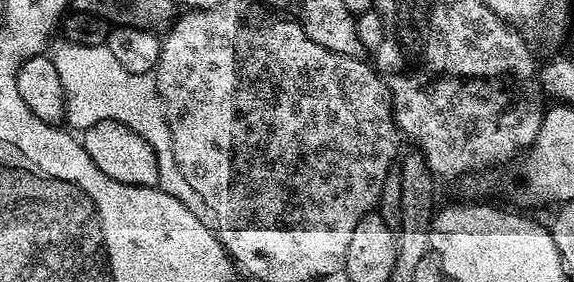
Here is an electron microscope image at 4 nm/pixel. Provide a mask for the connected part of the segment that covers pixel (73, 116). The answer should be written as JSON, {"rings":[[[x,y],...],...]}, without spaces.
{"rings":[[[63,41],[60,44],[53,51],[53,58],[57,74],[61,77],[61,89],[65,89],[66,126],[82,129],[97,125],[97,121],[117,121],[133,129],[133,133],[145,137],[145,141],[153,145],[153,153],[157,153],[159,190],[169,193],[169,197],[177,197],[177,201],[181,201],[181,205],[185,205],[185,209],[189,209],[197,221],[213,224],[213,212],[209,210],[209,205],[205,205],[193,185],[185,181],[185,173],[181,173],[177,157],[173,157],[173,139],[169,137],[169,125],[165,121],[154,74],[129,73],[129,69],[123,68],[106,45],[101,43],[81,45]]]}

